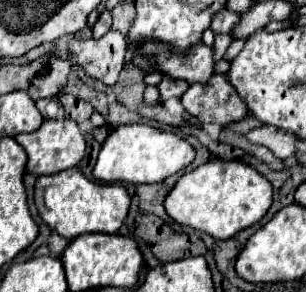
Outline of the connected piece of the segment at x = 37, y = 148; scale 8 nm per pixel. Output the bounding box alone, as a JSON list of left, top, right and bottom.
[16,119,86,175]

